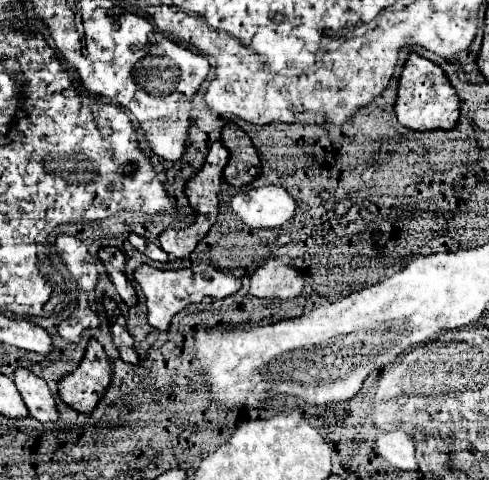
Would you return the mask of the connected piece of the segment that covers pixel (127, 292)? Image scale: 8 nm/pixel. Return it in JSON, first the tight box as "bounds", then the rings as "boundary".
{"bounds":[98,246,138,306],"boundary":[[[108,246],[108,248],[100,248],[98,256],[100,256],[102,264],[106,266],[106,270],[108,270],[108,274],[110,274],[110,278],[112,278],[116,290],[118,290],[118,294],[122,296],[122,300],[124,300],[128,306],[136,306],[138,296],[136,296],[134,288],[130,286],[128,276],[124,274],[124,264],[126,264],[124,252],[122,252],[120,248]]]}

